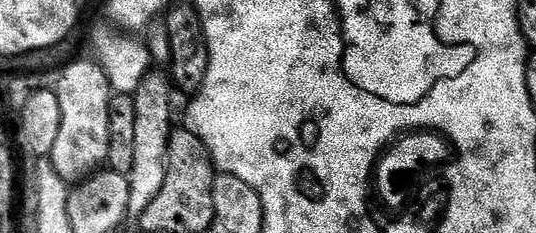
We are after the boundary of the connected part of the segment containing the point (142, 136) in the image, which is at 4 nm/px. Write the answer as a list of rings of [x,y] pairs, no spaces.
[[[150,72],[145,76],[134,95],[134,110],[136,112],[134,118],[136,125],[134,132],[134,168],[132,173],[128,175],[128,183],[130,184],[128,208],[136,216],[143,214],[144,209],[154,200],[154,196],[158,196],[168,171],[168,141],[174,129],[172,94],[174,95],[174,86],[169,75],[164,72]]]

